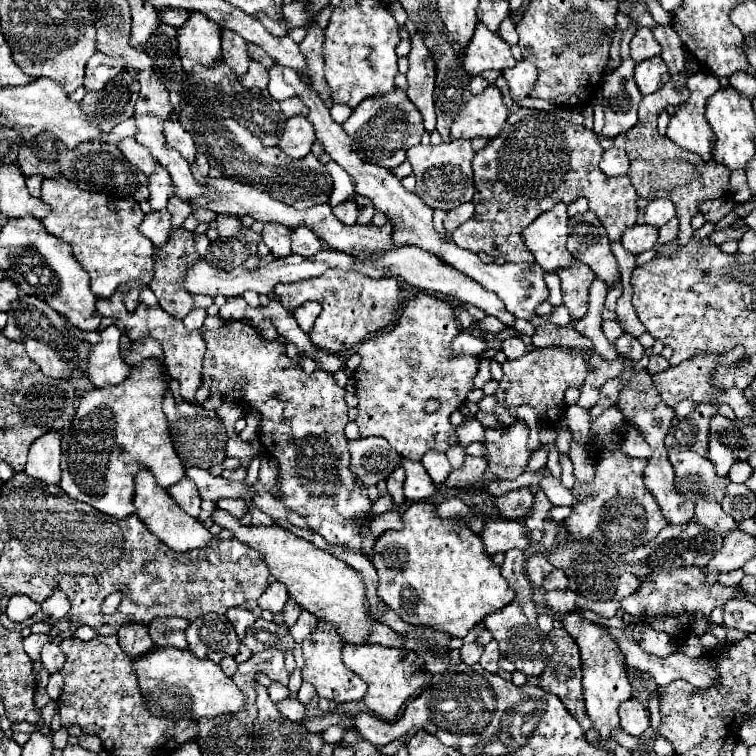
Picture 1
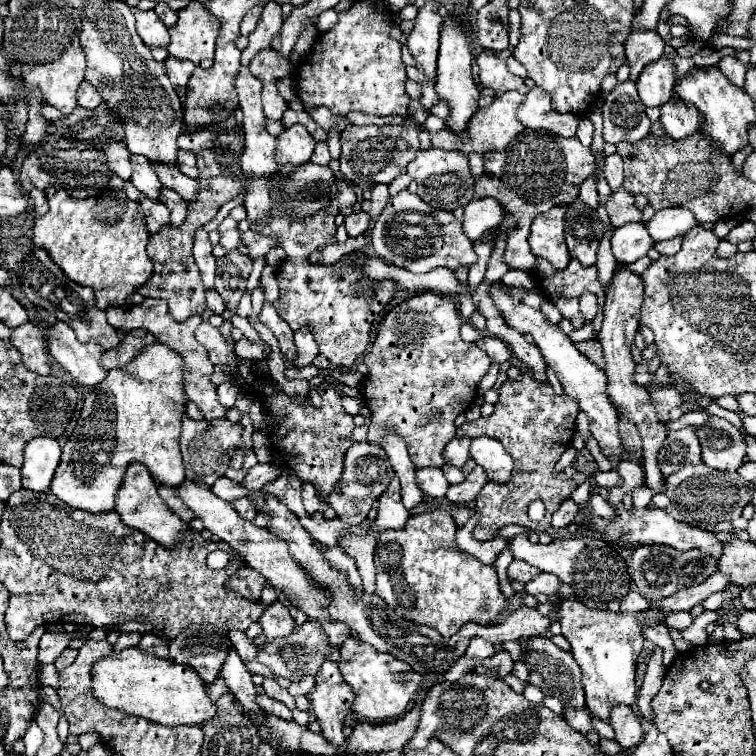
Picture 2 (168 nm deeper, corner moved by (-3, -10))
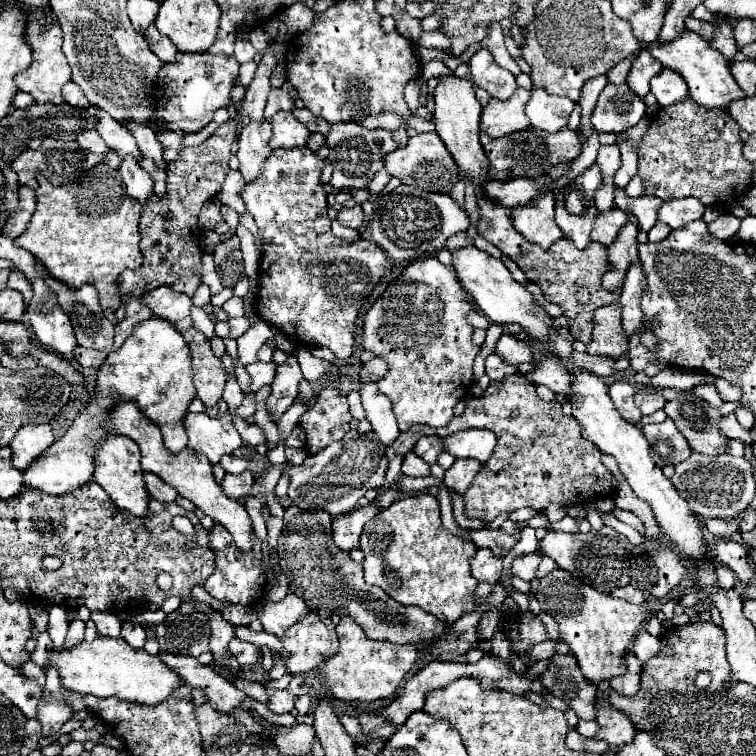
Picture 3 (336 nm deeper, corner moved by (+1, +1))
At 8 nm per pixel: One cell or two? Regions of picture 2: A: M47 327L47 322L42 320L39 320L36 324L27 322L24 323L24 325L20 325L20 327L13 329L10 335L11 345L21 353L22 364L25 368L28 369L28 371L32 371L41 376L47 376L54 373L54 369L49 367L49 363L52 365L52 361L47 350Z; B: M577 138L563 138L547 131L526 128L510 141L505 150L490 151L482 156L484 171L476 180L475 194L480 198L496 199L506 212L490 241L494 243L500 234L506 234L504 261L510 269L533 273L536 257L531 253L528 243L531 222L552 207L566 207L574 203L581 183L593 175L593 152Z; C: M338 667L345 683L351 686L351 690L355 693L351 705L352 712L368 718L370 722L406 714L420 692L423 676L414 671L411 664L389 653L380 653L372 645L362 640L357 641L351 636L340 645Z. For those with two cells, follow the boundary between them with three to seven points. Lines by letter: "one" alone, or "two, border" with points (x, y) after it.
A: one
B: one
C: one

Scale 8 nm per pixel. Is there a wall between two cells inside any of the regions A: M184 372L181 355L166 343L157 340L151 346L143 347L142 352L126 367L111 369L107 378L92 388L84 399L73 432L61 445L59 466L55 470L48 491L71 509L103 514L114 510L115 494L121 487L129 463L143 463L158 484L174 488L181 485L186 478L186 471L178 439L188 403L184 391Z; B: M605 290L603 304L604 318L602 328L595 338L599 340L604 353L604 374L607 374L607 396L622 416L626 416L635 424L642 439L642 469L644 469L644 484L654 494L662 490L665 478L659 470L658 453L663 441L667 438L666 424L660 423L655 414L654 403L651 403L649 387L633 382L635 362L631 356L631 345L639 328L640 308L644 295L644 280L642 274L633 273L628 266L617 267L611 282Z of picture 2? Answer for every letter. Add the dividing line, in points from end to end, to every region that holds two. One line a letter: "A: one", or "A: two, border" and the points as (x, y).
A: one
B: one

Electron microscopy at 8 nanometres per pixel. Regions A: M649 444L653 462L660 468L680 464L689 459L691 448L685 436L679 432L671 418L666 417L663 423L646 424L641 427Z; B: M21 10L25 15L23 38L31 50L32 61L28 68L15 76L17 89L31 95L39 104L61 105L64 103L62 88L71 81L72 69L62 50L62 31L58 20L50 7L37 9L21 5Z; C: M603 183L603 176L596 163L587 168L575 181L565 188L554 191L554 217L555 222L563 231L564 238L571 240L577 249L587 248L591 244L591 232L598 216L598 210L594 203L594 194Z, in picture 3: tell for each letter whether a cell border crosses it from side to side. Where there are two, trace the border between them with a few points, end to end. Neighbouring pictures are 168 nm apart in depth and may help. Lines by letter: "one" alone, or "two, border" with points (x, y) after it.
A: one
B: one
C: one

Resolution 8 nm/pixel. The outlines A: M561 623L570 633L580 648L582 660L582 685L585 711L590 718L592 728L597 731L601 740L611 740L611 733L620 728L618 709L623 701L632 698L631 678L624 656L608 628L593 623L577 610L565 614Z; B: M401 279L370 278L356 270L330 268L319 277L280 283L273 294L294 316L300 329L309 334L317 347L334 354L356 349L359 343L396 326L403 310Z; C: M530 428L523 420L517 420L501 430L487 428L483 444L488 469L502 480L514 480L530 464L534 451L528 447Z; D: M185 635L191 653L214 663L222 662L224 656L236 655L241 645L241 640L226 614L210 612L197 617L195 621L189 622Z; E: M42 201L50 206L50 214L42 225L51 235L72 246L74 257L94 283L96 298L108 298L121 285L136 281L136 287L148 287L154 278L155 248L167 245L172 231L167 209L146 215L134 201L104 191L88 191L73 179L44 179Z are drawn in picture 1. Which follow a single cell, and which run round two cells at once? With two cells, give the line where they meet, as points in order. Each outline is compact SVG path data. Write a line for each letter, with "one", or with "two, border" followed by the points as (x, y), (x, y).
A: one
B: two, border (292, 312), (305, 300), (313, 299), (319, 303), (321, 309), (313, 320), (309, 334)
C: one
D: one
E: two, border (145, 214), (137, 228), (152, 243), (154, 248)

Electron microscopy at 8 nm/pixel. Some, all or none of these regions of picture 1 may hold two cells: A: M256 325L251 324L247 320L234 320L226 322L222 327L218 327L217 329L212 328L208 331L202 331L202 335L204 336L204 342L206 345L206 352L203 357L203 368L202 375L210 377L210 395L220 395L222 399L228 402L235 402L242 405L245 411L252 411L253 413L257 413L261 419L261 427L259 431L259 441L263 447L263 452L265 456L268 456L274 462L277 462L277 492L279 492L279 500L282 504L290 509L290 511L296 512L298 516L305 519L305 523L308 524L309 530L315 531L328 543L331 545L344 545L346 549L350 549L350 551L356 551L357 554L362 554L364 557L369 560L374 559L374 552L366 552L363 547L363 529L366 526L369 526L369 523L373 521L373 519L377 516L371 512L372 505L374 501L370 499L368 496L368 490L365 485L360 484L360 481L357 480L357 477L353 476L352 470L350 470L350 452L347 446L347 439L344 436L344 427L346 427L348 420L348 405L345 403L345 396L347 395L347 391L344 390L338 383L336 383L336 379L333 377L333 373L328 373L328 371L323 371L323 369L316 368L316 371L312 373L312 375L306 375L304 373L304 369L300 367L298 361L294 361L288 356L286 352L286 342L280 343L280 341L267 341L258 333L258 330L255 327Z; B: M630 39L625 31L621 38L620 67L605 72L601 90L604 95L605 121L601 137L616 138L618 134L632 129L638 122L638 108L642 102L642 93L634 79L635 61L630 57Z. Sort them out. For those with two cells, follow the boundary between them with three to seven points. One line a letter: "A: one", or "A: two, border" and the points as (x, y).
A: one
B: one

